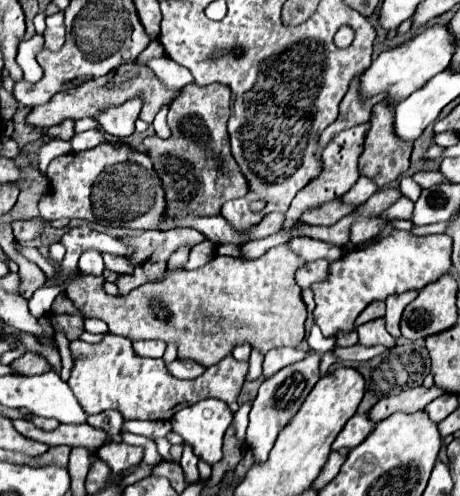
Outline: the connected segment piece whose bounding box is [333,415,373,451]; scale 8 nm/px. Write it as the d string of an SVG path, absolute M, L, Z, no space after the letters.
M353 415L351 421L341 429L337 439L333 441L333 451L339 451L343 447L357 447L373 429L373 423L367 419L367 415Z

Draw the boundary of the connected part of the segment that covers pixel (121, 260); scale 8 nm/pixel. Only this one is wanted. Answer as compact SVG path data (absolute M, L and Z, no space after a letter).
M103 253L103 259L105 259L105 267L111 269L111 271L115 271L115 273L131 273L133 271L131 263L125 257Z

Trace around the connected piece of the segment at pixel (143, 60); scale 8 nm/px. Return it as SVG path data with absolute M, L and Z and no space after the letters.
M158 40L152 41L147 48L138 56L136 62L139 65L146 65L147 61L152 58L161 58L165 54L164 47Z

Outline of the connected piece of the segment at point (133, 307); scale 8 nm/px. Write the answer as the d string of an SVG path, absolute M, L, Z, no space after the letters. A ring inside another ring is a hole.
M277 245L253 261L219 255L205 267L189 271L183 269L189 250L191 247L180 247L171 255L171 269L165 281L137 287L123 299L107 295L101 289L103 277L95 275L81 275L67 287L67 295L85 317L103 319L109 325L109 333L129 337L131 341L161 339L165 343L177 343L179 359L193 359L205 367L229 357L241 343L249 343L265 355L269 349L297 347L303 341L307 305L295 281L295 273L303 267L303 259L293 251ZM153 301L163 305L169 315L167 321L161 321L151 309Z

